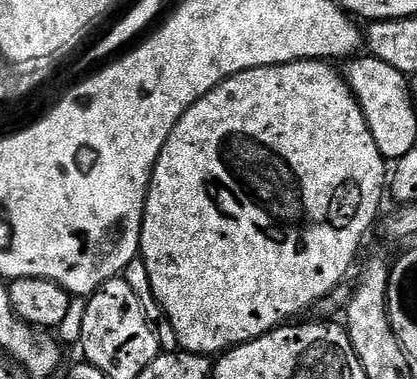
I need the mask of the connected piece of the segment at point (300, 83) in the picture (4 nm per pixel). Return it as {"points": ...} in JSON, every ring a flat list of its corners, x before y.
{"points":[[293,61,293,62,292,62,292,63,288,63,288,64,287,64,287,65,269,65,269,66,268,66,268,67,256,67,256,68,255,68,255,69,249,69,249,70,248,70,248,71,244,71,244,72,243,72,243,73,237,73,237,74,236,74,236,75,232,75,232,76,231,76,231,77,229,77,229,79,227,79,227,80,226,80,226,81,225,81,225,82,224,82,224,83,220,83,220,84,219,84,219,85,218,85,218,86,217,86,217,87,216,87,216,88,214,88,214,89,213,89,213,90,212,90,212,91,208,91,208,95,204,95,204,96,203,96,203,97,202,97,202,98,201,98,201,99,200,99,200,100,199,100,199,101,197,101,197,103,196,103,196,104,195,104,195,105,194,105,194,106,193,106,193,107,192,107,192,108,191,108,191,109,189,109,189,110,188,110,188,111,187,111,187,113,186,113,186,114,185,114,185,115,184,115,184,116,183,116,183,117,182,117,182,118,180,118,180,119,179,119,179,121,178,121,178,122,177,122,177,123,176,123,176,127,175,127,175,128,174,128,174,130,173,130,173,131,172,131,172,135,171,135,171,136,170,136,170,138,169,138,169,139,168,139,168,140,166,140,166,142,165,142,165,143,164,143,164,147,163,147,163,148,162,148,162,150,161,150,161,151,160,151,160,155,159,155,159,156,158,156,158,162,157,162,157,163,156,163,156,167,155,167,155,168,154,168,154,174,153,174,153,175,152,175,152,176,151,176,151,177,150,177,150,189,149,189,149,191,148,191,148,192,146,192,146,210,145,210,145,211,144,211,144,215,143,215,143,216,142,216,142,244,141,244,141,246,140,246,140,259,141,259,141,261,143,261,143,262,144,262,144,264,145,264,145,265,146,265,146,270,147,270,147,271,148,271,148,279,149,279,149,280,150,280,150,292,151,292,151,294,152,294,152,297,153,297,153,300,154,300,154,301,155,301,155,302,156,302,156,301,157,301,157,300,158,300,158,305,159,305,159,307,160,307,160,308,162,308,162,309,163,309,163,311,164,311,164,312,166,312,166,313,163,313,163,314,164,314,164,317,165,317,165,320,168,320,168,321,170,321,170,322,171,322,171,323,172,323,172,327,173,327,173,328,174,328,174,330,175,330,175,331,176,331,176,339,177,339,177,340,178,340,178,343,179,343,179,346,181,346,181,348,182,348,182,349,183,349,183,350,185,350,185,352,187,352,187,353,201,353,201,354,203,354,203,355,211,355,211,354,210,354,210,353,214,353,214,354,213,354,213,355,221,355,221,354,223,354,223,353,225,353,225,352,226,352,226,350,228,350,228,349,232,349,232,348,234,348,234,346,235,346,235,345,243,345,243,343,245,343,245,341,254,341,254,340,256,340,256,339,257,339,257,338,258,338,258,337,263,337,263,335,264,335,264,334,265,334,265,333,271,333,271,331,273,331,273,330,274,330,274,329,276,329,276,328,278,328,278,326,279,326,279,325,285,325,285,324,287,324,287,322,289,322,289,321,290,321,290,320,291,320,291,319,294,319,294,318,297,318,297,317,294,317,294,316,296,316,296,315,297,315,297,313,302,313,302,312,304,312,304,311,305,311,305,309,306,309,306,308,308,308,308,307,309,307,309,305,310,305,310,308,311,308,311,307,314,307,314,306,317,306,317,304,318,304,318,302,319,302,319,301,321,301,321,300,322,300,322,298,323,298,323,297,326,297,326,296,328,296,328,294,330,294,330,293,331,293,331,291,332,291,332,290,334,290,334,288,336,288,336,287,337,287,337,286,338,286,338,285,340,285,340,284,343,284,343,282,345,282,345,281,346,281,346,280,347,280,347,278,346,278,346,272,348,272,348,271,349,271,349,269,350,269,350,264,352,264,352,263,353,263,353,261,354,261,354,256,356,256,356,255,357,255,357,253,358,253,358,248,360,248,360,247,361,247,361,245,362,245,362,240,364,240,364,239,365,239,365,237,366,237,366,232,368,232,368,231,369,231,369,229,370,229,370,224,372,224,372,223,373,223,373,221,374,221,374,220,376,220,376,219,377,219,377,217,378,217,378,208,380,208,380,207,381,207,381,205,382,205,382,193,383,193,383,197,384,197,384,190,385,190,385,189,386,189,386,188,387,188,387,185,388,185,388,162,387,162,387,160,386,160,386,158,385,158,385,157,383,157,383,155,382,155,382,152,381,152,381,151,380,151,380,147,376,147,376,139,372,139,372,131,371,131,371,130,370,130,370,128,369,128,369,127,368,127,368,123,367,123,367,122,366,122,366,119,365,119,365,117,364,117,364,111,363,111,363,110,362,110,362,108,361,108,361,107,360,107,360,103,359,103,359,102,358,102,358,101,357,101,357,100,356,100,356,98,355,98,355,97,354,97,354,92,352,92,352,91,351,91,351,89,350,89,350,84,349,84,349,83,347,83,347,82,346,82,346,79,345,79,345,76,343,76,343,74,342,74,342,73,341,73,341,72,339,72,339,70,338,70,338,73,337,73,337,71,336,71,336,70,334,70,334,69,333,69,333,67,332,67,332,66,330,66,330,65,333,65,333,64,330,64,330,63,327,63,327,62,326,62,326,61]]}

